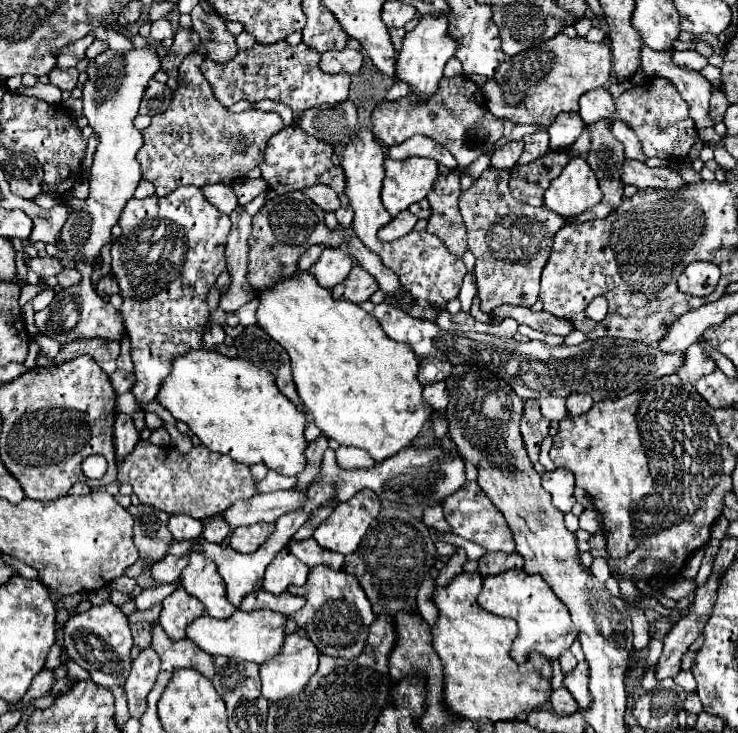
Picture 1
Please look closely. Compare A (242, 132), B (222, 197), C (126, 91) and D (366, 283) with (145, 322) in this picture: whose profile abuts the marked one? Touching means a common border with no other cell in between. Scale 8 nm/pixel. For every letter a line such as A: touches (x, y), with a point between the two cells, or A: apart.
A: touches (177, 188)
B: touches (211, 204)
C: touches (123, 208)
D: apart

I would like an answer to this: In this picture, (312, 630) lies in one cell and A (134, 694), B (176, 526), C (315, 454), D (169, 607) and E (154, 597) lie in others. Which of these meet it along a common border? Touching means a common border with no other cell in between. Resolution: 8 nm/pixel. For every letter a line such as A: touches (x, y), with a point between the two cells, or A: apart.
A: apart
B: apart
C: apart
D: apart
E: apart

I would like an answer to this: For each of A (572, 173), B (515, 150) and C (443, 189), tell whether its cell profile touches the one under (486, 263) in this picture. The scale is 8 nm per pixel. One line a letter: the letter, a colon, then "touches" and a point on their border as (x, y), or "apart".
A: touches (553, 211)
B: touches (499, 168)
C: touches (463, 220)

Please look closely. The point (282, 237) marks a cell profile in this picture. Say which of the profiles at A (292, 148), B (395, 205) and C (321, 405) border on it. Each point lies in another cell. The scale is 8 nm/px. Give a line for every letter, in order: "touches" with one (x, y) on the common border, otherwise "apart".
A: touches (290, 191)
B: apart
C: touches (277, 281)

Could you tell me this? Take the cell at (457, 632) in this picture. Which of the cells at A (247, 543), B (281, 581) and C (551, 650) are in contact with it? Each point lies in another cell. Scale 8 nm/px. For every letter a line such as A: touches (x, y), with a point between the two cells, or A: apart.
A: apart
B: apart
C: touches (517, 627)

